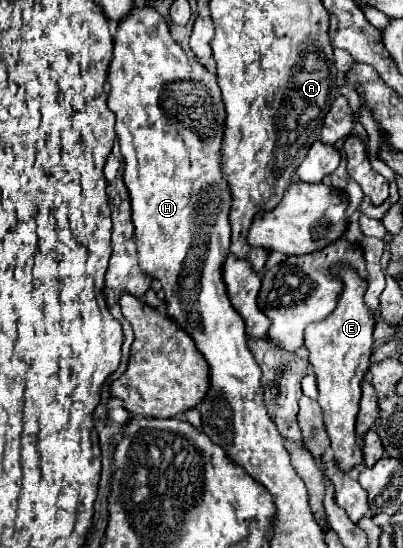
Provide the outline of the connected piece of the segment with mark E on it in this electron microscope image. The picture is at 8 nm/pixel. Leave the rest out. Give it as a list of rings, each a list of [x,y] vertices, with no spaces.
[[[340,267],[336,271],[340,273],[340,279],[344,281],[344,291],[340,295],[338,307],[324,321],[308,325],[306,349],[310,351],[308,359],[316,373],[318,403],[324,413],[324,425],[330,437],[334,461],[336,465],[340,465],[340,469],[348,473],[350,469],[354,469],[358,463],[364,461],[362,449],[356,443],[354,425],[356,425],[358,403],[360,403],[360,381],[370,367],[372,329],[376,321],[364,303],[364,291],[368,287],[366,281],[360,281],[360,277],[348,267]]]

